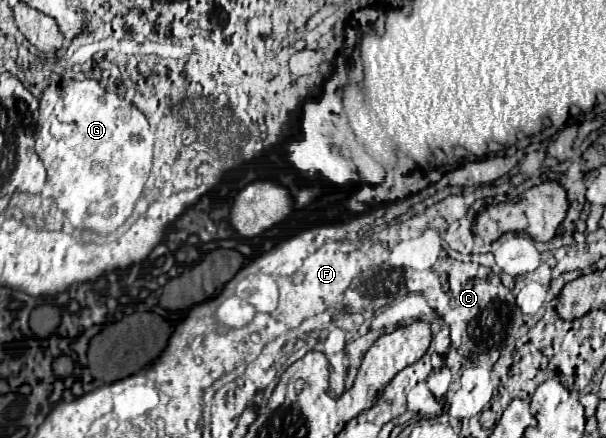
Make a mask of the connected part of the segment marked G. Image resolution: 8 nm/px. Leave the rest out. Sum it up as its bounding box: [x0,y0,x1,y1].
[36,79,154,233]

